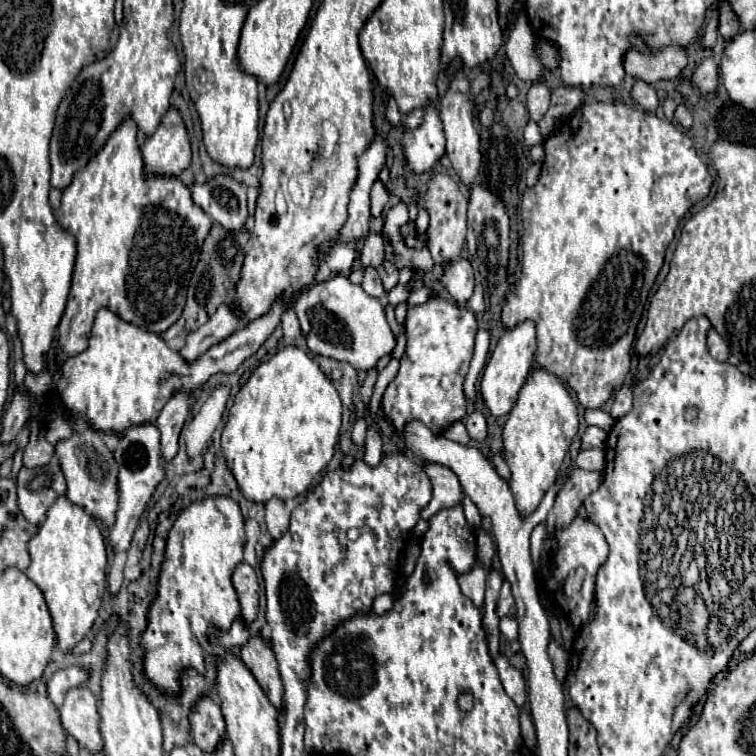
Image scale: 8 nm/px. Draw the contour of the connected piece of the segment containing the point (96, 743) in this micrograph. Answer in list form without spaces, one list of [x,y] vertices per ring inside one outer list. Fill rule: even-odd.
[[[75,687],[67,693],[61,707],[61,723],[81,747],[87,747],[91,753],[103,749],[99,735],[97,699],[87,687]]]

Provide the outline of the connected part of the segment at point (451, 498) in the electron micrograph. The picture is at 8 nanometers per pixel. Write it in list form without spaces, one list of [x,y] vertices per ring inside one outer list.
[[[423,463],[423,469],[431,479],[431,487],[433,487],[433,497],[429,505],[421,509],[421,519],[427,521],[439,509],[449,505],[459,505],[463,497],[463,489],[459,485],[457,475],[451,469],[445,469],[443,465],[435,465],[435,463]]]

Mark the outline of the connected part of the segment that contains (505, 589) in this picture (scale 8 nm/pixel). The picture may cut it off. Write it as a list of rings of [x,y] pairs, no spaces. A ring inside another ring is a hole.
[[[505,581],[503,587],[501,587],[501,593],[499,593],[499,601],[497,601],[497,615],[499,615],[499,619],[509,617],[511,615],[511,607],[515,607],[515,601],[513,601],[513,595],[511,595],[511,587]]]

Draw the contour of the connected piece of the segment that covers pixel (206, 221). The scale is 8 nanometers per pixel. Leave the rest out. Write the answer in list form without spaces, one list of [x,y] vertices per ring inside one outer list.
[[[123,119],[97,155],[93,155],[89,163],[75,173],[73,181],[63,189],[57,219],[59,225],[69,229],[77,239],[73,285],[67,309],[57,327],[59,345],[65,357],[77,355],[87,347],[95,313],[101,307],[109,307],[121,319],[153,333],[167,331],[179,319],[185,307],[191,271],[197,263],[203,239],[211,229],[211,217],[193,205],[187,185],[177,177],[147,173],[137,143],[137,123],[133,119]]]

